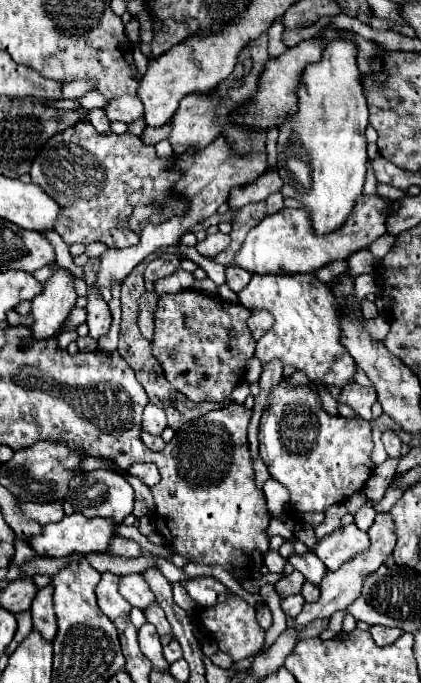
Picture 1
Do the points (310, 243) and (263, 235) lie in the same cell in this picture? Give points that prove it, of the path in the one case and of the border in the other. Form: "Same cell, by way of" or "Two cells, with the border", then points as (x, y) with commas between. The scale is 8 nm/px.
Same cell, by way of (285, 239)

